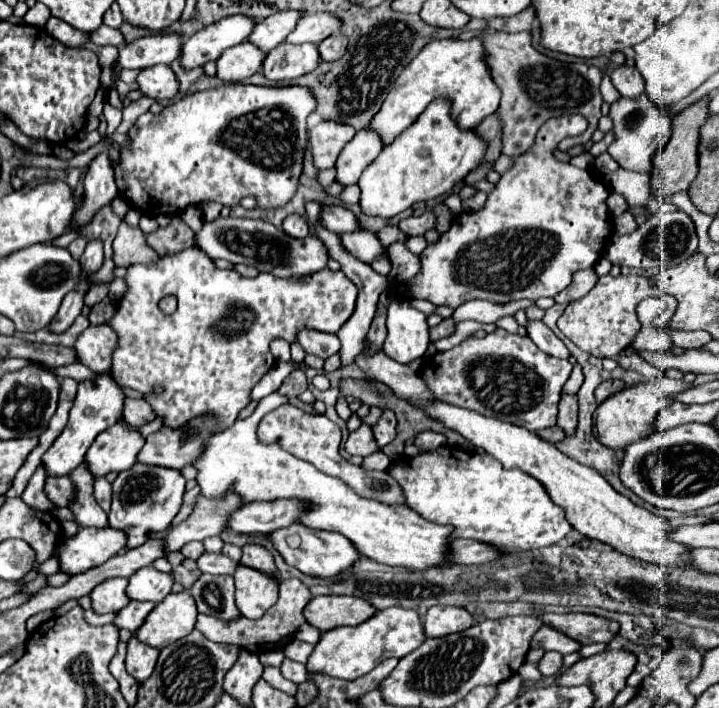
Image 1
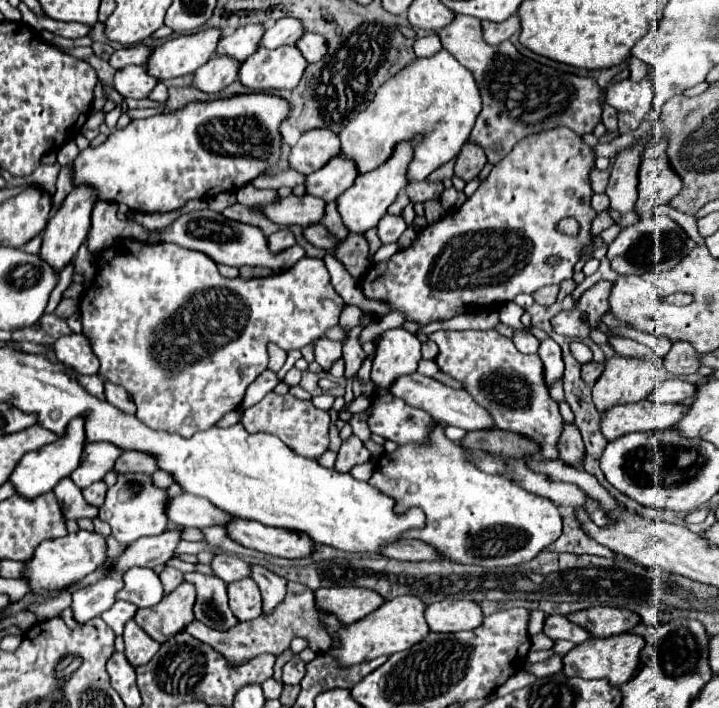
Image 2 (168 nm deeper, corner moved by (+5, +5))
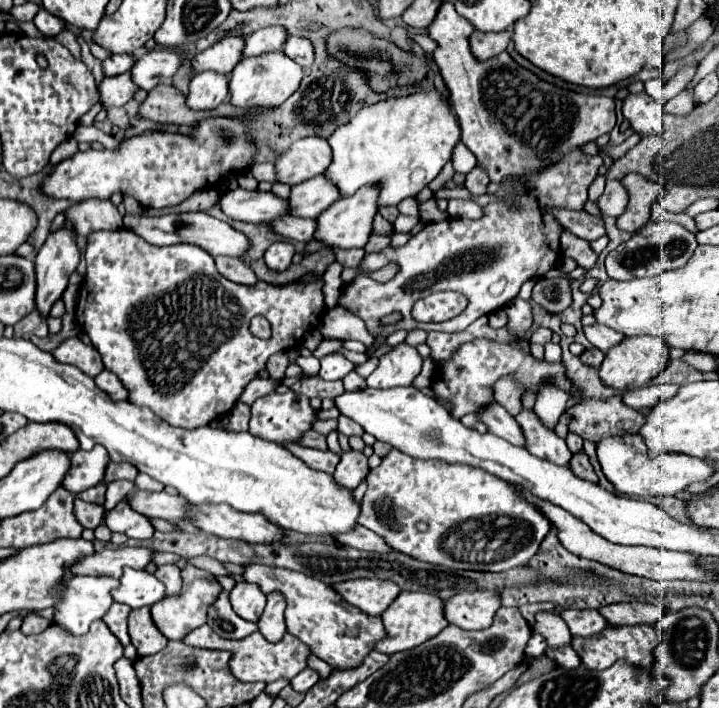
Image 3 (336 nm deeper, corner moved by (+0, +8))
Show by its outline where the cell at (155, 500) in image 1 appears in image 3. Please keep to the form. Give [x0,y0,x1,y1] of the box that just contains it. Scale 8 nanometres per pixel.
[105,500,153,540]

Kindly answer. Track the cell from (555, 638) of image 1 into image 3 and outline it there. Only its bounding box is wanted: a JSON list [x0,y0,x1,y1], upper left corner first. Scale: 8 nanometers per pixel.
[561,610,609,636]

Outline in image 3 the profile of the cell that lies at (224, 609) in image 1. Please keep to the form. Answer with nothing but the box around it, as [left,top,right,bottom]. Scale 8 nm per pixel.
[207,592,257,638]

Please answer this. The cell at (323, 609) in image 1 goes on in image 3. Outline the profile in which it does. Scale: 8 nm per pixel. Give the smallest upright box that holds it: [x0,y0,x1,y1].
[333,578,401,616]

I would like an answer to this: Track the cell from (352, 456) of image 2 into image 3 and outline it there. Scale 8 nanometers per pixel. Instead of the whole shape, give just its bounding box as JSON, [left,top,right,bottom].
[333,450,369,490]

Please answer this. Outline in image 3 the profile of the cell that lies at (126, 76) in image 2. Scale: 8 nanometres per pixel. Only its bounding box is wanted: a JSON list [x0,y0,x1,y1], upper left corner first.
[99,72,135,110]

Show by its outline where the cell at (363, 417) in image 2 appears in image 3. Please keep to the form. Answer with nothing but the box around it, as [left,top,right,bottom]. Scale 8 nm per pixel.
[337,416,363,436]

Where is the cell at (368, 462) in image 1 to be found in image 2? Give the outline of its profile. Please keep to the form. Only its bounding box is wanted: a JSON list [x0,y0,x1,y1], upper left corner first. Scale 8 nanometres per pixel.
[350,461,374,481]

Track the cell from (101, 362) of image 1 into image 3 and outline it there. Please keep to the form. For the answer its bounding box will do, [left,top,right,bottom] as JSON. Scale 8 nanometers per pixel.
[53,338,103,378]

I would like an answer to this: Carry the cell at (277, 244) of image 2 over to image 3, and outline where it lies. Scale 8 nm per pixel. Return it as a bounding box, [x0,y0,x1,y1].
[265,242,295,272]

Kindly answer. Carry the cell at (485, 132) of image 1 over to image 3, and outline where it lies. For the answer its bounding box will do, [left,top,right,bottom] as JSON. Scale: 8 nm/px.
[465,166,489,196]

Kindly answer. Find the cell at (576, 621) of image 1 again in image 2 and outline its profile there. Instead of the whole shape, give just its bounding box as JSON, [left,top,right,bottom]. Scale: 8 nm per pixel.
[566,607,638,637]

